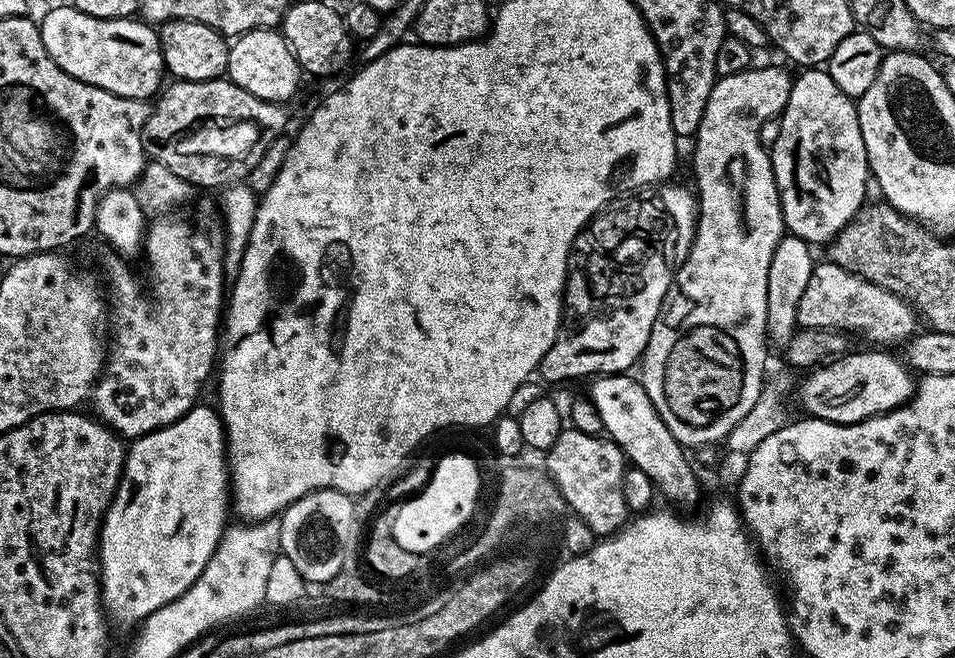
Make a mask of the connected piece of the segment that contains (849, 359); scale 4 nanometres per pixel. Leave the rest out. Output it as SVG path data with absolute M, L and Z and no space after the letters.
M868 350L872 352L852 352L841 354L819 366L813 367L800 384L800 404L809 417L828 420L832 424L857 424L884 412L893 412L907 404L914 395L914 373L899 355L891 356L888 350Z

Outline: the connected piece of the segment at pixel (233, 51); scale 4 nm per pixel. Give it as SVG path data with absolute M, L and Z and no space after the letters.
M263 28L235 37L228 50L227 79L263 100L288 102L300 88L302 69L279 31Z

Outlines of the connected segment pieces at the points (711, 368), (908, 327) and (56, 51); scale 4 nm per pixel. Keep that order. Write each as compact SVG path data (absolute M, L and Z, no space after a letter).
M759 66L750 67L742 74L719 77L716 85L710 90L710 98L706 102L706 114L702 114L702 122L698 126L694 137L696 145L692 148L692 172L696 175L694 192L698 197L696 235L692 238L688 257L675 272L672 285L668 293L665 294L660 313L654 322L654 330L650 330L650 342L638 364L638 369L640 368L638 379L643 384L654 410L658 410L662 422L666 422L670 434L674 434L676 441L689 449L699 450L705 446L719 445L719 440L720 443L727 441L728 435L734 430L734 426L737 426L742 418L745 418L746 414L754 409L754 404L758 402L760 392L763 391L766 385L764 359L768 356L769 348L766 343L768 335L766 324L767 278L769 277L770 260L774 255L775 247L785 237L786 229L784 215L780 209L778 186L772 169L772 157L766 144L760 141L760 131L763 130L764 123L767 120L773 119L772 121L775 121L783 113L786 102L790 98L792 82L793 77L791 75L787 76L780 68L759 68Z
M831 262L817 263L810 274L810 280L806 285L806 290L799 299L797 310L797 325L801 329L815 328L826 332L839 332L841 334L851 334L853 337L861 336L864 340L869 340L872 346L892 346L894 342L898 344L907 342L917 335L916 320L918 324L918 313L907 300L903 300L898 294L846 270L842 266Z
M52 6L44 20L39 21L42 42L50 58L66 74L78 78L87 84L110 90L116 96L125 96L131 100L148 100L161 91L160 79L166 76L164 55L160 49L160 38L153 25L140 18L126 20L99 20L82 14L82 10L71 6L58 8Z

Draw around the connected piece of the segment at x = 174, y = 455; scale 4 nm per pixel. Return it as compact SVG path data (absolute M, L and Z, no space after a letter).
M194 407L185 416L178 418L178 422L167 424L166 427L159 428L156 432L147 432L145 436L135 437L127 449L124 457L124 469L120 475L116 493L108 503L104 523L100 526L100 542L98 545L100 594L104 602L107 619L113 625L115 625L114 623L139 625L154 610L158 610L162 606L174 602L174 598L186 594L186 590L190 590L190 586L194 586L194 582L202 574L202 570L206 570L206 562L210 562L210 558L220 541L220 536L224 532L226 527L224 519L230 516L230 473L224 439L224 424L220 421L219 411L215 407L204 407Z

